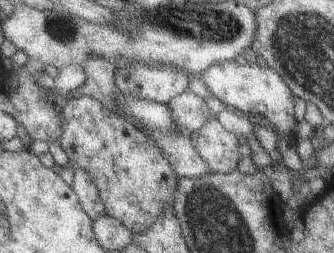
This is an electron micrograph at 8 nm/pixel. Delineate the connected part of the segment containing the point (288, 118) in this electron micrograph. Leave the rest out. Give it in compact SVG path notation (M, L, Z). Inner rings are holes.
M236 60L216 62L200 73L204 86L212 96L224 102L227 106L240 110L245 114L259 114L269 120L270 126L276 128L276 132L282 136L290 136L296 126L294 117L295 96L282 80L282 76L270 66L247 63L240 65Z

